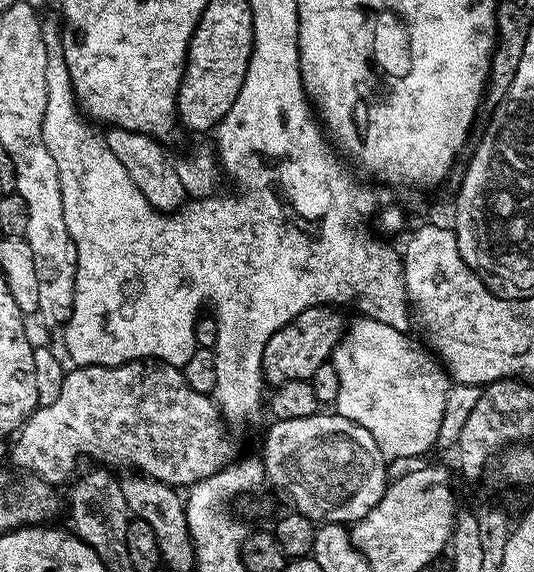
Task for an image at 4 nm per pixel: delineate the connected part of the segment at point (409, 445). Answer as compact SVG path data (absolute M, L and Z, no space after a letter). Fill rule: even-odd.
M359 319L347 325L332 352L330 362L338 370L340 383L335 415L370 430L378 450L389 461L408 460L435 449L450 389L447 371L427 351L407 340L405 333L377 320Z

